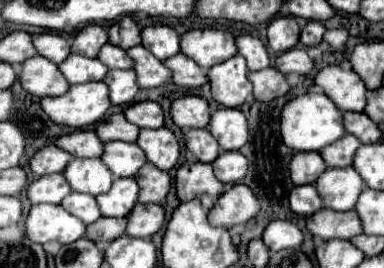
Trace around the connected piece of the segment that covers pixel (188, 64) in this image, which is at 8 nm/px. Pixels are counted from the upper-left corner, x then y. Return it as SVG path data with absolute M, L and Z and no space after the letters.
M183 53L173 55L171 59L165 59L163 63L173 71L173 83L181 87L195 89L207 83L207 71L203 71L191 57Z

